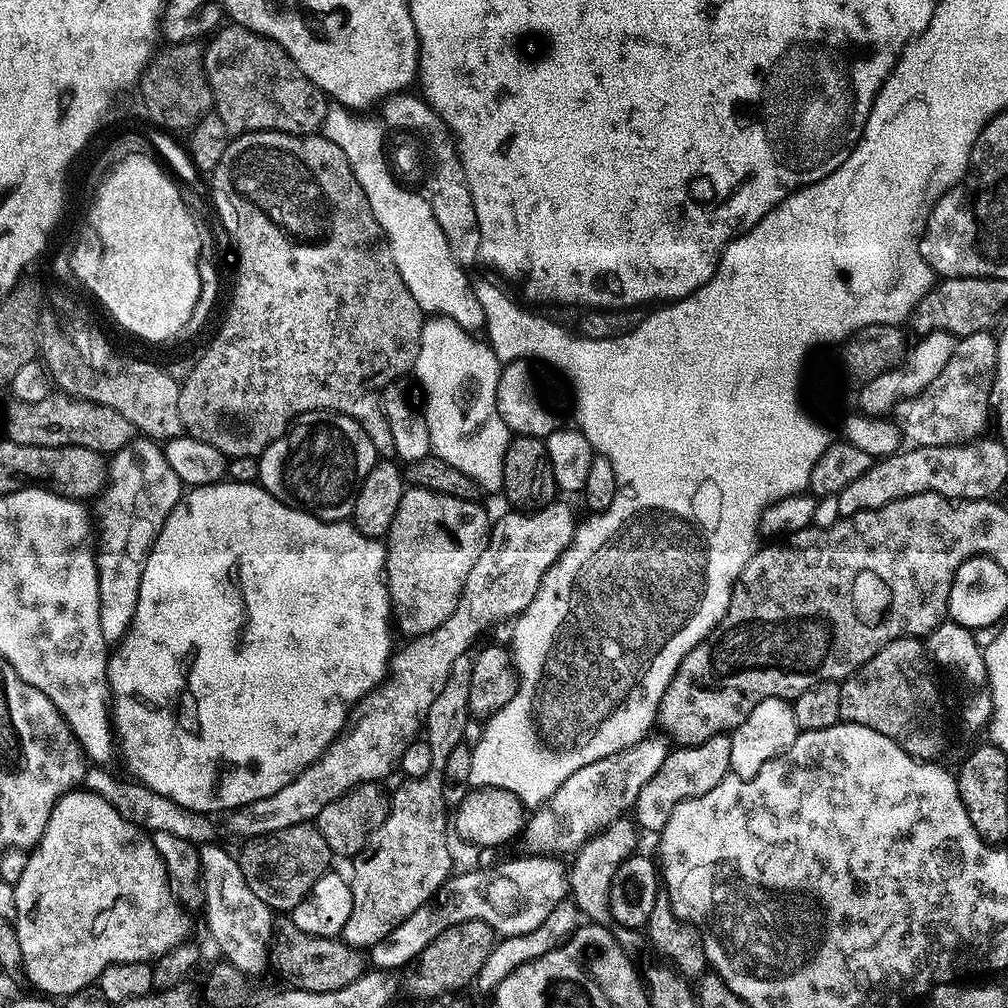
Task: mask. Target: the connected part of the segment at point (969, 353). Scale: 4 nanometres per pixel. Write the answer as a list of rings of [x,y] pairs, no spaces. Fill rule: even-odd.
[[[979,332],[969,336],[959,337],[956,341],[956,349],[946,362],[942,374],[913,396],[907,396],[904,400],[898,401],[891,410],[890,419],[896,425],[901,437],[905,441],[921,448],[930,446],[946,446],[947,444],[960,444],[979,437],[984,428],[984,423],[990,416],[990,401],[993,399],[992,382],[994,379],[994,336],[992,332]]]

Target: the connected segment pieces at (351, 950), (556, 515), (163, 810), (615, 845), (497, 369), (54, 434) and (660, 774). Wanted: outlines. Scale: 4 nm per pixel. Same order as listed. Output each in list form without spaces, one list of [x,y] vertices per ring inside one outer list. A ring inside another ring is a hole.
[[[280,918],[273,923],[267,959],[272,968],[276,967],[288,979],[291,987],[307,992],[342,990],[342,986],[350,986],[350,982],[366,971],[365,957],[353,945],[344,943],[340,938],[306,934],[298,930],[290,918]]]
[[[549,502],[531,510],[509,511],[497,520],[495,517],[482,554],[478,554],[478,562],[474,562],[470,574],[466,574],[454,614],[450,614],[442,626],[425,636],[409,639],[401,652],[399,649],[391,663],[390,675],[376,691],[364,698],[360,717],[358,712],[350,727],[341,732],[311,766],[302,770],[290,786],[282,786],[282,790],[270,794],[270,798],[258,798],[258,802],[250,802],[227,813],[223,817],[226,835],[237,836],[237,841],[243,842],[274,830],[286,830],[286,826],[307,824],[315,821],[322,806],[330,806],[334,798],[360,784],[383,781],[383,776],[397,771],[406,746],[421,735],[427,711],[434,698],[442,693],[454,660],[469,655],[468,647],[479,638],[480,632],[503,620],[511,621],[524,612],[526,606],[534,602],[534,594],[538,594],[544,575],[572,544],[578,517],[572,513],[570,505]]]
[[[100,766],[89,767],[84,774],[83,787],[95,796],[100,796],[106,802],[110,802],[110,806],[114,810],[118,810],[118,814],[122,814],[122,818],[132,821],[137,828],[145,833],[172,834],[180,839],[188,840],[195,846],[209,843],[213,839],[212,824],[208,821],[211,819],[207,815],[178,806],[170,798],[150,790],[142,783],[131,782],[132,784],[130,784],[115,780],[110,773],[104,771],[108,770]]]
[[[621,816],[613,820],[611,824],[596,832],[589,840],[584,841],[583,846],[577,849],[574,862],[568,872],[570,898],[575,902],[576,908],[581,915],[591,923],[601,926],[607,925],[611,921],[609,910],[609,892],[613,884],[614,874],[617,873],[618,866],[625,859],[633,855],[636,851],[635,823],[627,817]]]
[[[429,319],[422,330],[414,376],[422,389],[424,417],[430,430],[432,452],[438,458],[450,462],[450,466],[462,470],[462,474],[474,478],[474,482],[479,484],[485,493],[499,493],[503,486],[503,460],[506,458],[510,441],[506,422],[497,409],[497,388],[503,365],[491,345],[476,338],[478,337],[468,333],[452,320]]]
[[[44,394],[39,398],[16,398],[11,401],[13,404],[8,408],[7,439],[22,446],[82,446],[86,450],[101,454],[115,454],[131,440],[137,439],[136,427],[128,419],[122,418],[118,410],[110,410],[110,406],[93,404],[91,400],[63,394],[48,395]]]
[[[719,734],[701,744],[673,747],[658,772],[639,791],[634,805],[635,823],[641,829],[644,827],[652,834],[659,834],[666,826],[674,806],[714,790],[714,786],[729,775],[731,741],[731,735]]]

